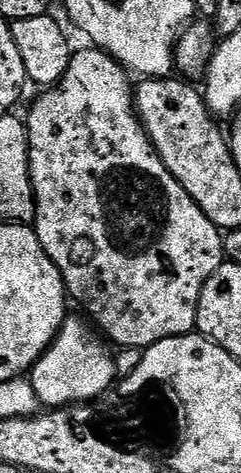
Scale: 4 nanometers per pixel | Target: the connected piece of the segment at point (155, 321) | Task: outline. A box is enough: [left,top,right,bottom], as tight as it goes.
[24,46,224,350]

